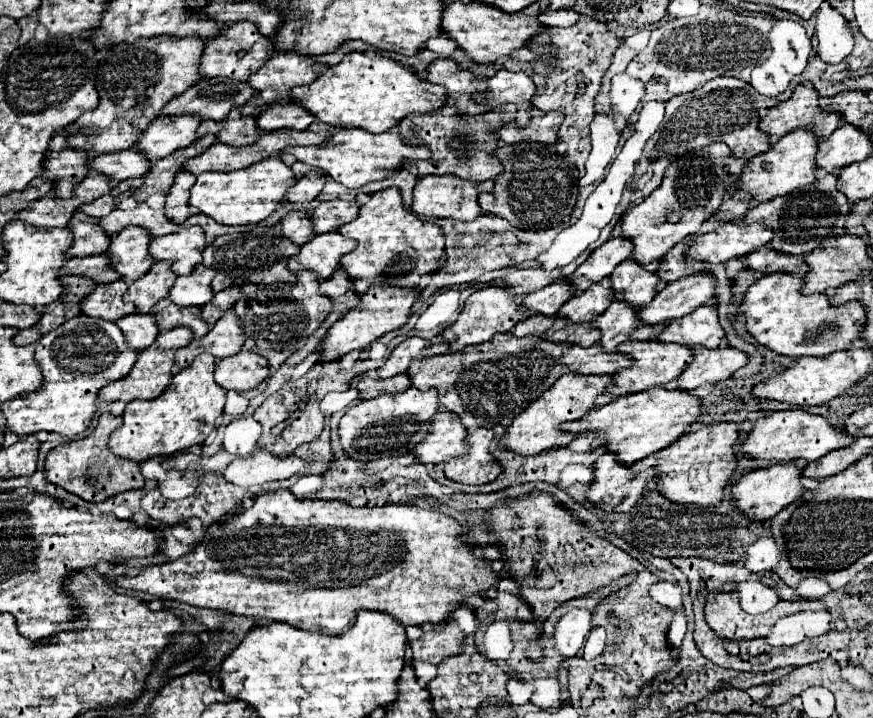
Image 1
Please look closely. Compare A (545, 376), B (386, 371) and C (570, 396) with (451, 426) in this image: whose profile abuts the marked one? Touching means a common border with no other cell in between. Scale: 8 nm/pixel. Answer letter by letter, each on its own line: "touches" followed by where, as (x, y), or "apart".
A: touches (456, 415)
B: apart
C: apart

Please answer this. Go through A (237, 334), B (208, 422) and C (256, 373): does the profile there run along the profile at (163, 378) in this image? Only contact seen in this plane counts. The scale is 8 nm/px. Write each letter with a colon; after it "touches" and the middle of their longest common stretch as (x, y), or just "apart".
A: touches (177, 350)
B: touches (154, 397)
C: apart

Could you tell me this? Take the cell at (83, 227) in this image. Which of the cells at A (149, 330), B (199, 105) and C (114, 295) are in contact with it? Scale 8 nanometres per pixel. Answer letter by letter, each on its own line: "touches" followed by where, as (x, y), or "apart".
A: apart
B: apart
C: apart

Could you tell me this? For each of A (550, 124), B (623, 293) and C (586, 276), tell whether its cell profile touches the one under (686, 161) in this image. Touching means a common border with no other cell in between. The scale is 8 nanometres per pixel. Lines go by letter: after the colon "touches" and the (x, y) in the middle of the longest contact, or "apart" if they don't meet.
A: apart
B: touches (636, 262)
C: touches (630, 243)

